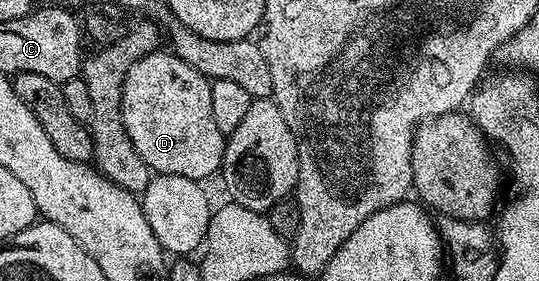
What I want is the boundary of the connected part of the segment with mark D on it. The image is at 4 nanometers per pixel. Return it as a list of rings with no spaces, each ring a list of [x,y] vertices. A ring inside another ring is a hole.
[[[157,49],[146,57],[134,61],[134,65],[130,65],[126,73],[120,101],[120,112],[126,125],[126,133],[149,172],[207,181],[206,179],[215,171],[217,174],[221,170],[226,142],[226,136],[214,122],[214,112],[210,105],[212,84],[206,76],[198,73],[198,69],[186,65],[186,61],[163,50]]]

